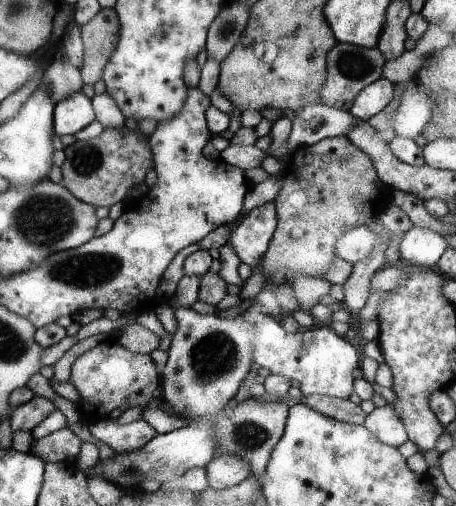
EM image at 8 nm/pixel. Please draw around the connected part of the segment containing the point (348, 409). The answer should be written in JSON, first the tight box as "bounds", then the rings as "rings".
{"bounds":[305,395,367,425],"rings":[[[305,395],[305,404],[321,414],[331,418],[353,423],[354,425],[363,425],[367,421],[367,413],[362,409],[361,404],[356,405],[351,400],[332,396],[307,396]]]}

